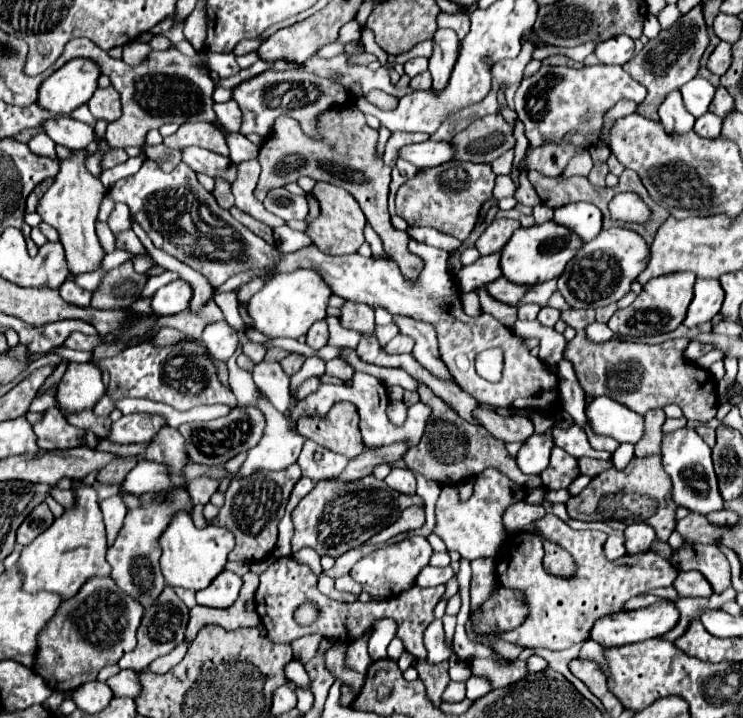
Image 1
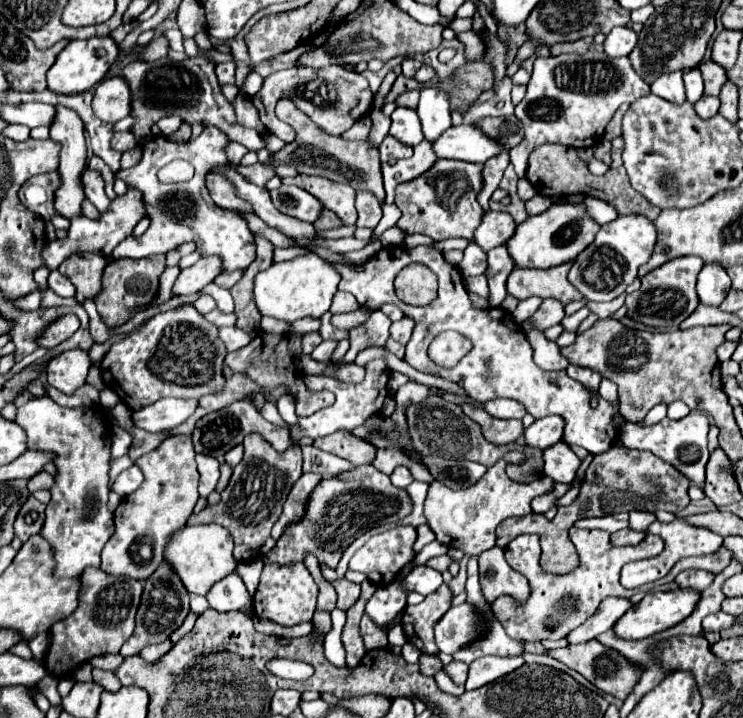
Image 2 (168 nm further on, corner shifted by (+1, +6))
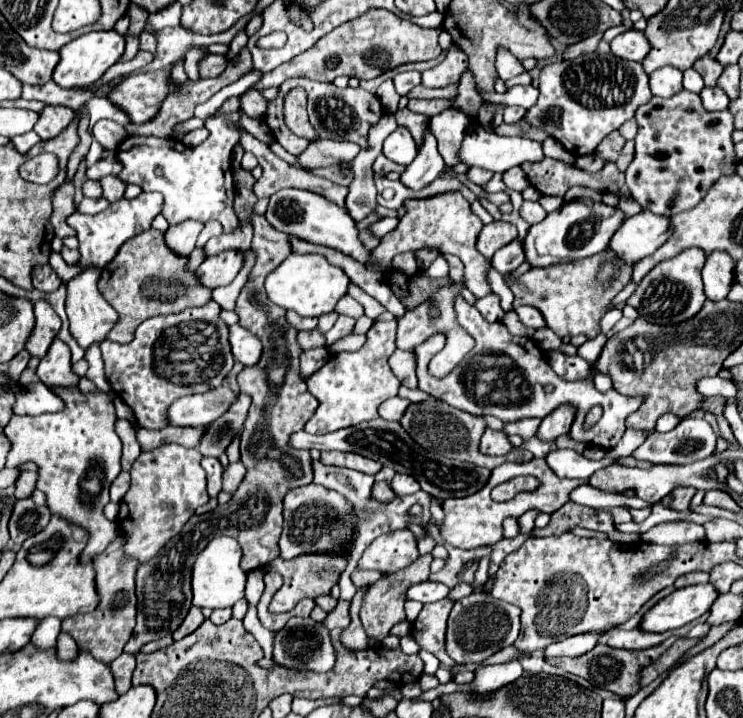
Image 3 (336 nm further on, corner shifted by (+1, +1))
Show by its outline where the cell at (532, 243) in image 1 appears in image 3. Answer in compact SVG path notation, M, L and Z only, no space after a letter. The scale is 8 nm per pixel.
M585 200L565 202L559 210L547 214L543 222L529 228L529 234L525 238L525 256L531 262L531 266L551 266L557 262L589 258L609 248L609 240L623 224L623 220L625 214L619 208L607 206L603 202L595 200L593 204L591 202L587 204Z

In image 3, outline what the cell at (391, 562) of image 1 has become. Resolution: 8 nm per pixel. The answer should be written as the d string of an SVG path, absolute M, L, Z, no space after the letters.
M397 530L379 536L369 544L359 560L359 568L379 570L383 574L397 572L407 568L413 560L417 560L417 544L415 536L409 530Z

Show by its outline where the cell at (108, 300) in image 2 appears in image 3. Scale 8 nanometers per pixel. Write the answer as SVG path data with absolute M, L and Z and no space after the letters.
M149 228L137 238L125 242L125 246L121 246L117 252L117 258L113 258L113 262L101 270L99 278L99 292L119 314L119 322L107 338L127 344L133 340L133 334L143 320L211 302L213 290L203 286L193 270L187 270L187 260L187 256L171 252L165 244L165 232L155 228Z

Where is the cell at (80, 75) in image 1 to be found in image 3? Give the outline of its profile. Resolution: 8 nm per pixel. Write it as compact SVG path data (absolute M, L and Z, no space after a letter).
M105 30L105 32L87 32L81 34L79 38L71 40L69 44L65 44L59 54L61 60L53 72L53 80L61 86L61 88L79 88L79 86L89 86L93 82L97 82L103 72L113 66L121 54L125 50L125 38L121 34L117 34L115 30Z

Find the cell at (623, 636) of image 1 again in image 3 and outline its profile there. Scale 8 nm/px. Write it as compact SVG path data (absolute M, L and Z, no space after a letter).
M711 582L679 588L673 594L665 596L659 604L655 604L647 612L641 628L645 632L675 630L683 624L697 620L705 612L709 612L709 608L717 600L717 596L719 596L719 592Z

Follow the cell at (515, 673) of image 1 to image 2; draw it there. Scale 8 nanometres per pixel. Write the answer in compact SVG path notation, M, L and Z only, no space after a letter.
M493 547L479 555L479 575L481 575L481 589L487 603L493 603L497 597L509 595L519 605L529 599L529 581L511 569L503 557L501 547Z

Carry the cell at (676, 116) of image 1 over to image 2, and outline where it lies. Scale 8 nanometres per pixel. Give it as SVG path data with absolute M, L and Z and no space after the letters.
M665 73L657 77L657 81L651 83L651 93L675 105L685 103L685 87L681 73Z

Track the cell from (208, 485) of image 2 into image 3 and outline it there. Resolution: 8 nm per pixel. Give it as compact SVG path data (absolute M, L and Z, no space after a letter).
M203 458L201 466L207 472L207 492L209 492L211 498L215 498L221 492L223 466L221 466L221 462L217 458Z

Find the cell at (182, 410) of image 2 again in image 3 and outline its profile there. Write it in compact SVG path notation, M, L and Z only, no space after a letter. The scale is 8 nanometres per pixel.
M219 386L219 388L207 390L205 394L179 398L169 408L169 424L207 426L209 422L223 416L235 400L237 400L237 394L229 386Z

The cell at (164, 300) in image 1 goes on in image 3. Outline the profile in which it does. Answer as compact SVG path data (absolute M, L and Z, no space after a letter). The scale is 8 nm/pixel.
M223 250L221 254L209 256L197 268L197 276L209 288L227 286L237 276L237 272L243 268L243 262L245 262L243 250Z

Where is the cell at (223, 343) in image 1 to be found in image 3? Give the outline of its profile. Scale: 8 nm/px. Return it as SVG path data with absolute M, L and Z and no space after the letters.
M241 324L231 326L231 338L229 340L231 340L233 356L241 364L253 366L253 362L257 362L261 358L261 352L263 352L261 340L253 332L249 332L247 328L243 328Z

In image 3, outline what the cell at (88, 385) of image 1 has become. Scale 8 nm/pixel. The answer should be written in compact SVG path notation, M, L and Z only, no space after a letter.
M59 338L53 340L49 352L37 366L37 376L45 386L73 386L79 382L71 372L71 352L65 342Z

